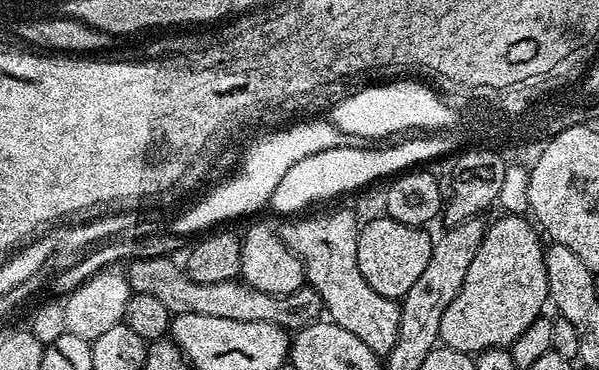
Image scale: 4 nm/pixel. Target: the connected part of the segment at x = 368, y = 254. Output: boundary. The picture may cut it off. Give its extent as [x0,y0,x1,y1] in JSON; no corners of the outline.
[356,215,435,301]

